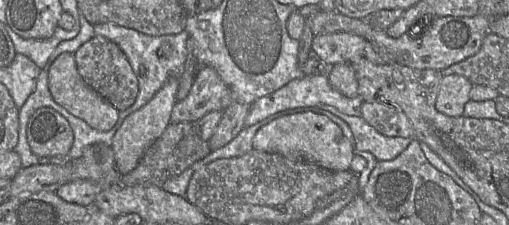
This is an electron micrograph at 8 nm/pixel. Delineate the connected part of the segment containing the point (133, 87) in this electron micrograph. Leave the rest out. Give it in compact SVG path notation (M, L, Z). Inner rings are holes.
M94 36L74 53L74 57L83 81L117 110L123 111L133 105L138 95L138 79L117 44L102 36Z

